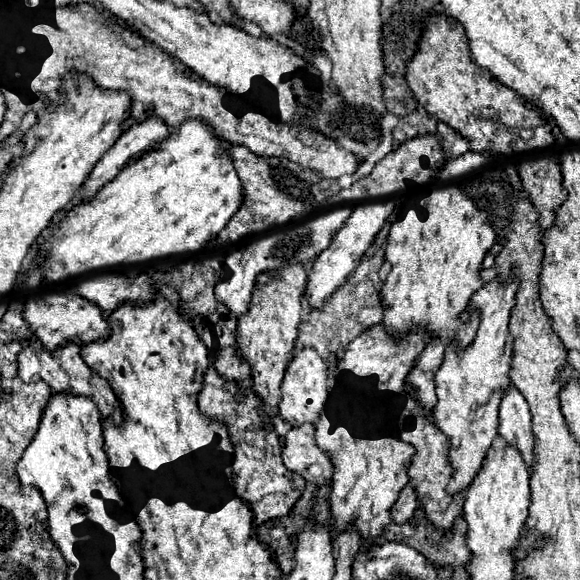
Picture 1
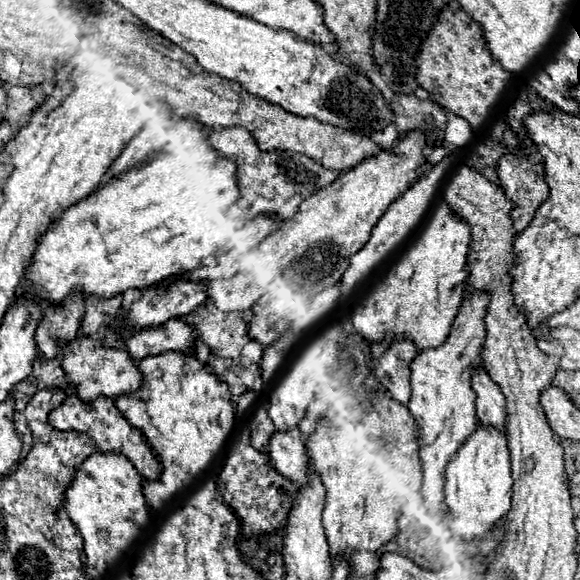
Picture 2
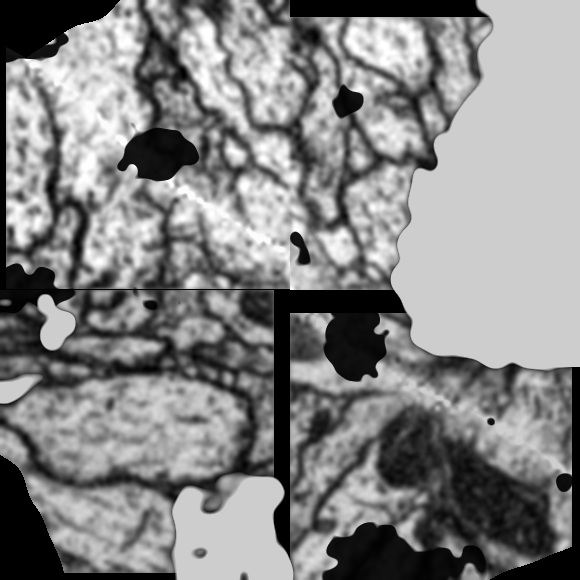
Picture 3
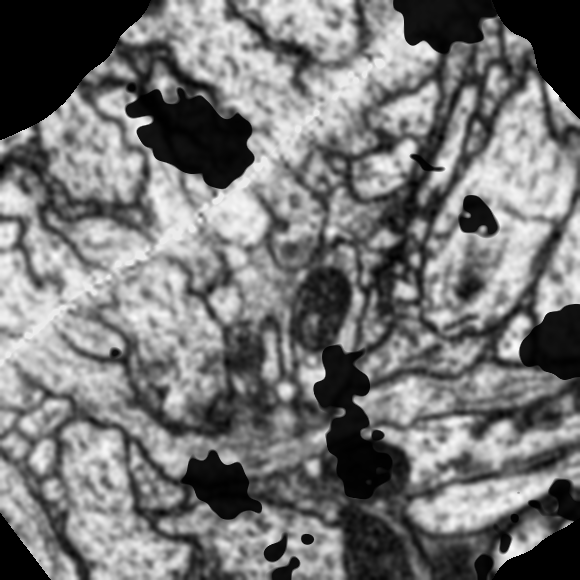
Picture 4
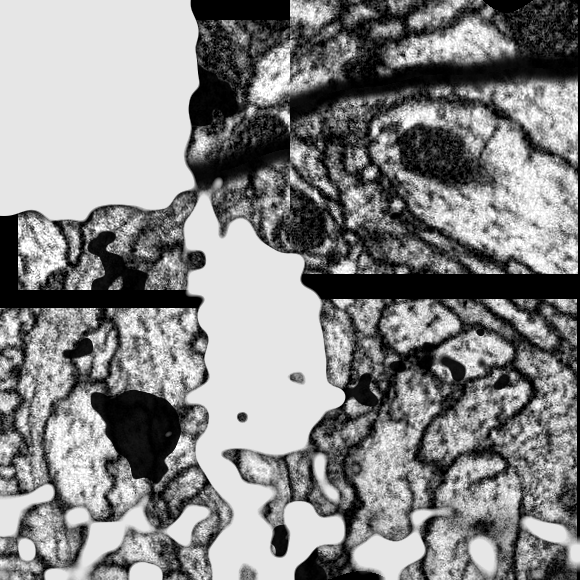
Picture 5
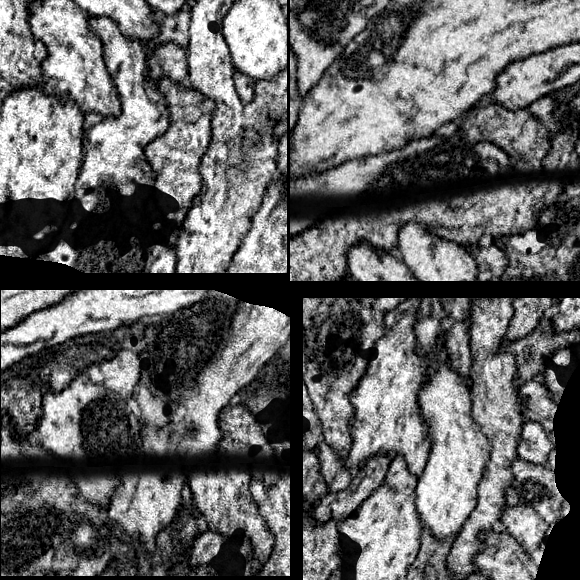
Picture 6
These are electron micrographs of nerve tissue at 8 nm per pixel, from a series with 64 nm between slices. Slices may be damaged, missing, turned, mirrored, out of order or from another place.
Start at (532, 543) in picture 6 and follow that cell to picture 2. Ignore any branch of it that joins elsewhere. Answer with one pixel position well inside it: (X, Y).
(568, 422)

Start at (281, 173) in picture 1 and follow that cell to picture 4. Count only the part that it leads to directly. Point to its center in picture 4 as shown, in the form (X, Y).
(409, 344)

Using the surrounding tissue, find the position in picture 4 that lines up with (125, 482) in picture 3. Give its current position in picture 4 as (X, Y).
(545, 248)

